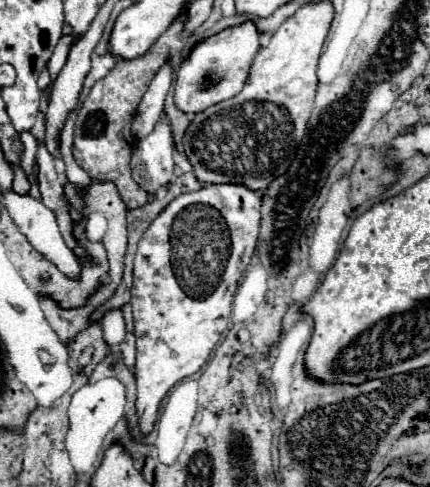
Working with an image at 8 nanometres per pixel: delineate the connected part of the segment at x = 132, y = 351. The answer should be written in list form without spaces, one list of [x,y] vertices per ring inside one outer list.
[[[128,334],[122,344],[120,344],[120,352],[124,356],[124,364],[132,370],[134,368],[134,356],[136,356],[136,346],[134,346],[134,336]]]

